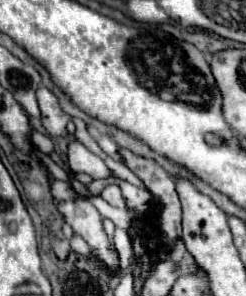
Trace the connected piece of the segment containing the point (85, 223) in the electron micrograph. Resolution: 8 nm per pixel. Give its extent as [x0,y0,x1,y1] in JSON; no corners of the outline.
[49,177,119,275]

